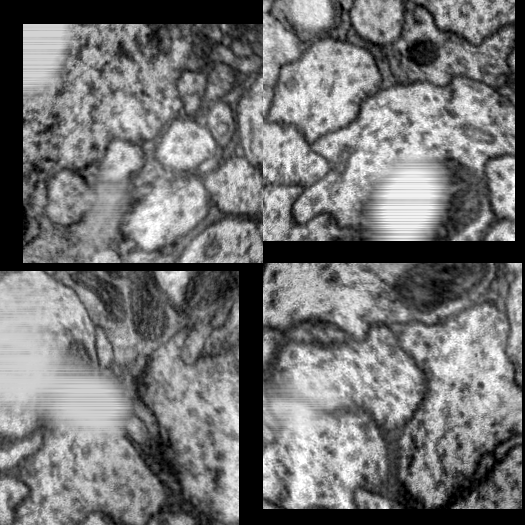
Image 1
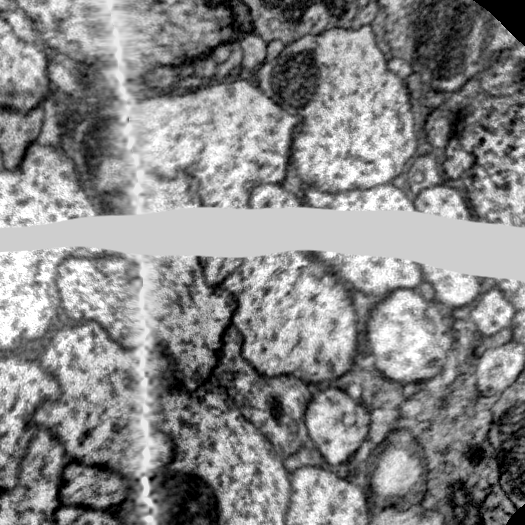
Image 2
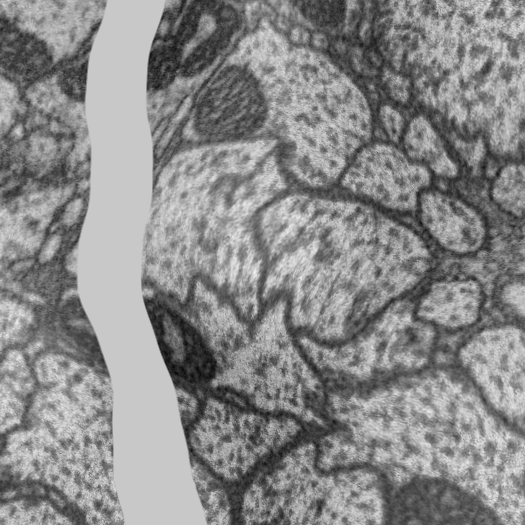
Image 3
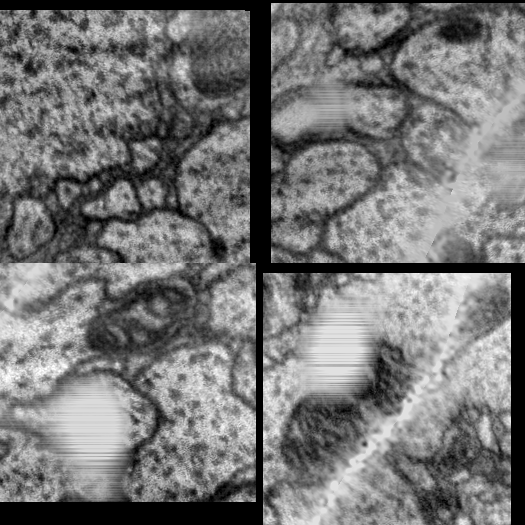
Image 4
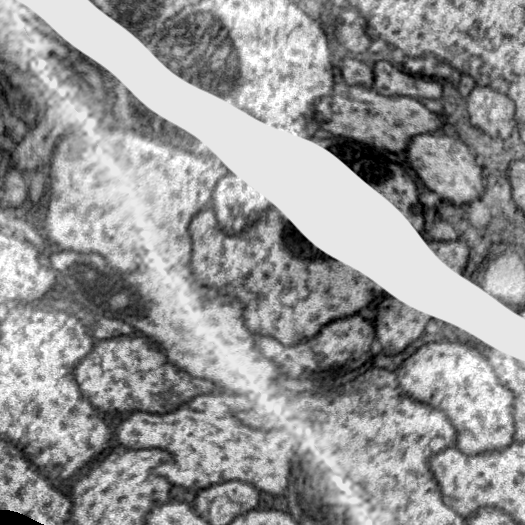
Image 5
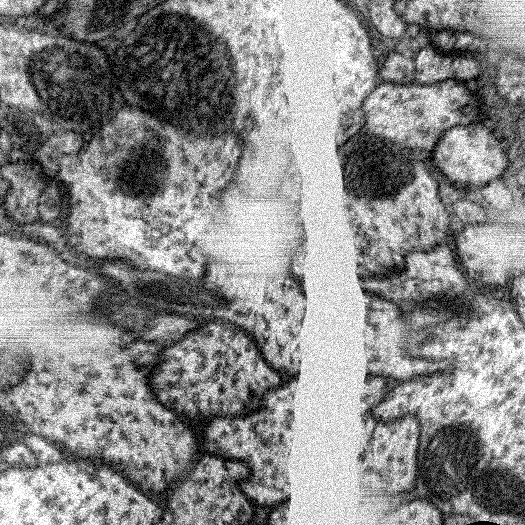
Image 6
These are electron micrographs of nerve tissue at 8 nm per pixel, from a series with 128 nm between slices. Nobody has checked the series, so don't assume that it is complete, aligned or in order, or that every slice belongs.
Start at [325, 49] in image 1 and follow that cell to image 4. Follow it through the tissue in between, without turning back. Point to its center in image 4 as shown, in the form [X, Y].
[322, 176]

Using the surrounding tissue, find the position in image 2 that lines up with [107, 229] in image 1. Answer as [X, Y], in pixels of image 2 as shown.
[439, 376]

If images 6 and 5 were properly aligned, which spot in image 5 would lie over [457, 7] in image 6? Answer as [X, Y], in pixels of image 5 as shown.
[429, 26]

